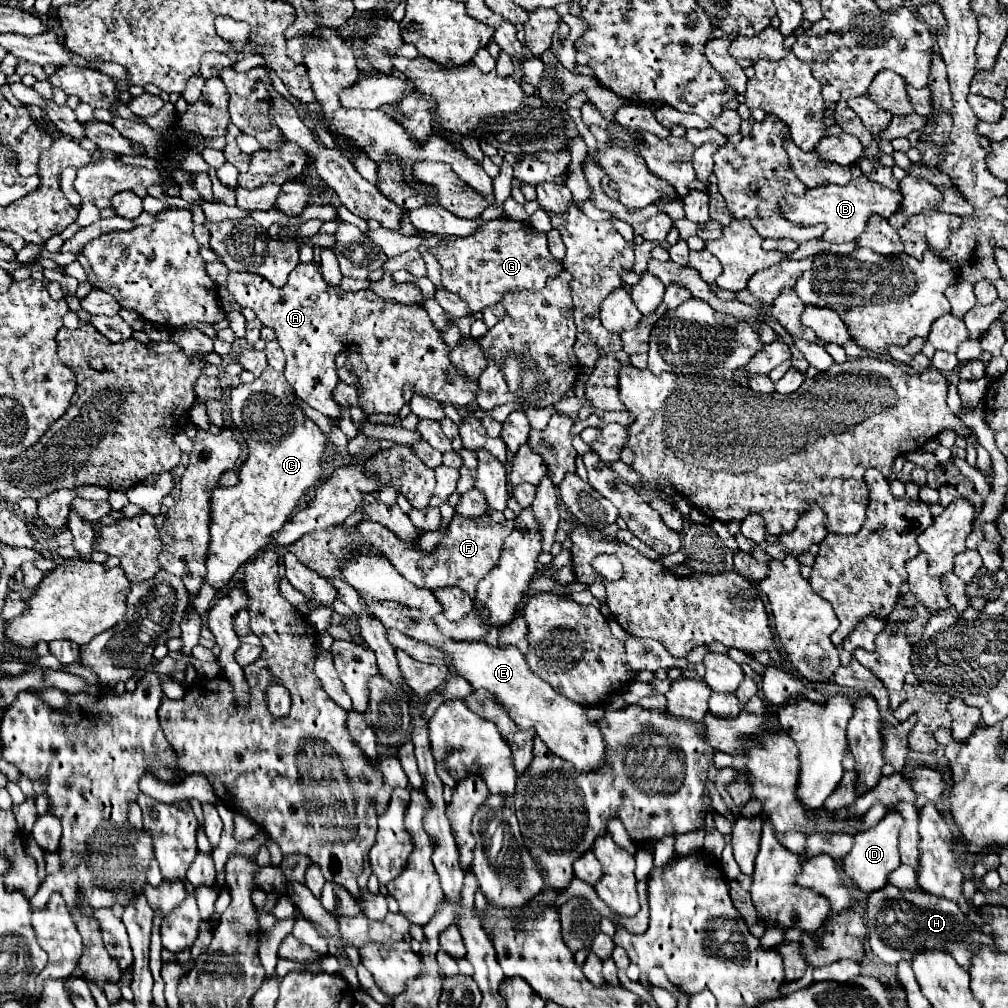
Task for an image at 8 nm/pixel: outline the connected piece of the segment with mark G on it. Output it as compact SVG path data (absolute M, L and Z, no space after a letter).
M511 218L491 220L475 236L463 240L447 238L429 252L441 262L443 286L467 302L471 312L481 312L485 306L501 302L509 290L539 290L549 276L561 270L561 262L547 248L545 232Z

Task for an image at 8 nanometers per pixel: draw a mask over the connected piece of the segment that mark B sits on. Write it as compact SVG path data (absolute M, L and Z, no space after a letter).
M859 176L845 186L825 184L825 186L807 190L803 196L789 194L781 202L781 208L785 218L795 224L801 224L801 226L813 226L819 222L827 224L827 232L823 234L823 238L829 242L857 242L857 238L865 232L867 220L871 218L871 214L889 218L899 208L901 202L903 202L901 192L889 190L877 182L871 182L865 176Z

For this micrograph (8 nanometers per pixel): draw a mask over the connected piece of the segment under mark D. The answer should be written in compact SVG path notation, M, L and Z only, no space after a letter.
M889 808L883 820L875 828L855 834L855 844L843 860L843 870L847 872L851 882L857 888L861 888L865 894L871 894L883 888L887 884L889 872L901 864L899 862L899 830L901 828L903 828L903 816L895 808Z

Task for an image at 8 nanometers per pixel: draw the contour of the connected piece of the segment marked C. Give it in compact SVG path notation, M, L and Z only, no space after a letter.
M265 368L263 374L251 384L231 388L229 406L233 426L239 436L243 436L249 452L239 470L239 484L233 488L215 488L211 494L211 544L207 552L205 582L215 588L227 586L231 576L245 560L249 560L265 544L271 544L271 534L281 530L281 526L289 520L305 490L321 480L321 464L327 444L327 434L321 432L321 428L303 414L303 410L295 404L295 394L287 386L285 376L273 368Z

